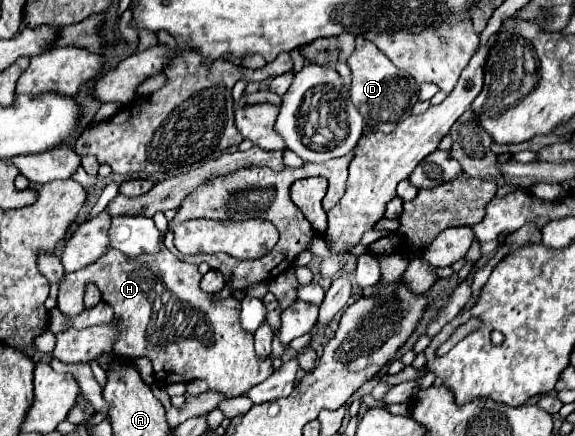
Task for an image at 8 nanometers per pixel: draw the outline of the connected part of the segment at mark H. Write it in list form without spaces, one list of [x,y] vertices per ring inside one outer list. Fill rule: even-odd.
[[[166,247],[158,255],[138,255],[124,257],[116,249],[110,249],[98,263],[88,265],[80,271],[66,273],[60,283],[58,309],[66,315],[80,315],[84,309],[82,295],[84,285],[94,283],[102,293],[102,301],[112,305],[114,315],[122,323],[122,331],[114,343],[114,353],[120,357],[148,357],[154,365],[154,375],[162,383],[188,383],[192,379],[204,379],[212,391],[220,391],[228,397],[238,397],[248,393],[254,385],[272,375],[272,361],[258,359],[254,353],[254,337],[240,327],[240,301],[234,297],[216,301],[212,293],[202,293],[202,275],[196,265],[176,259]],[[152,319],[156,319],[156,329],[148,329]]]

